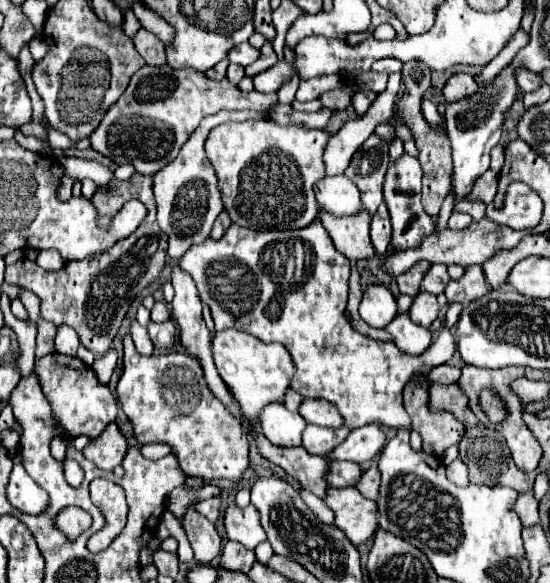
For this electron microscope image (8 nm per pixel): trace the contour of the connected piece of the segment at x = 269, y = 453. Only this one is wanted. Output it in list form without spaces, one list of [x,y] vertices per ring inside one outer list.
[[[258,430],[252,434],[252,438],[258,444],[260,454],[264,458],[268,458],[270,462],[284,468],[292,478],[296,478],[300,482],[302,488],[324,498],[324,494],[328,490],[328,482],[326,482],[328,462],[322,456],[310,456],[310,454],[306,454],[306,450],[302,446],[278,448],[278,446],[270,444],[264,438],[264,434],[260,434]]]

